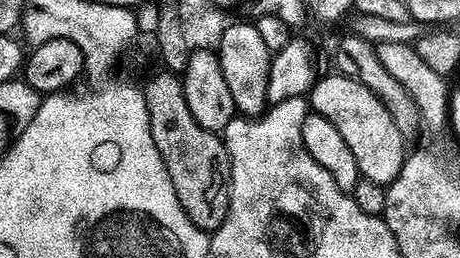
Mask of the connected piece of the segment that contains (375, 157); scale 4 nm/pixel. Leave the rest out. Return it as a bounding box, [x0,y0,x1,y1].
[307,72,407,184]

